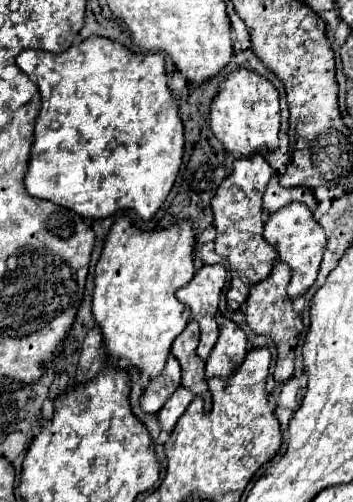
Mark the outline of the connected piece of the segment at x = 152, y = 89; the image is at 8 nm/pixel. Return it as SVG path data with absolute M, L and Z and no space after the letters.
M92 35L86 41L82 41L78 45L72 45L68 51L64 51L60 55L54 55L54 53L48 53L48 51L34 51L34 49L22 51L16 57L16 65L24 73L28 73L36 79L36 85L38 85L40 95L42 95L42 109L40 109L40 115L38 115L38 121L36 121L32 157L30 157L28 173L26 173L26 179L24 179L26 191L32 197L46 199L46 201L52 201L52 203L62 205L66 209L72 209L80 217L104 219L104 217L110 217L118 211L134 211L140 219L150 219L160 209L164 199L168 197L168 193L170 193L170 189L176 181L178 169L182 165L182 153L184 153L184 127L182 127L182 121L180 121L180 115L178 115L178 101L172 97L172 93L168 89L168 83L166 83L164 55L162 53L132 53L130 49L126 49L124 45L120 45L116 41Z

